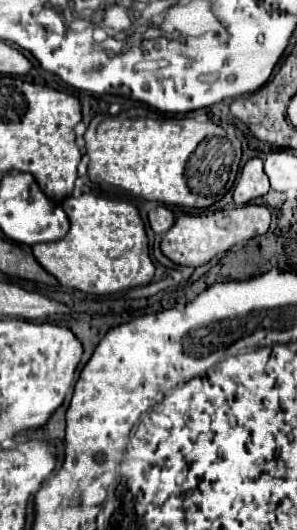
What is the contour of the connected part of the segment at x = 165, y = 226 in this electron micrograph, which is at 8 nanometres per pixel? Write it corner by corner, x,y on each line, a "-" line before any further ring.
156,206
154,210
148,212
148,222
150,222
150,228
154,230
154,234
164,234
172,228
174,224
174,214
166,208
166,206

